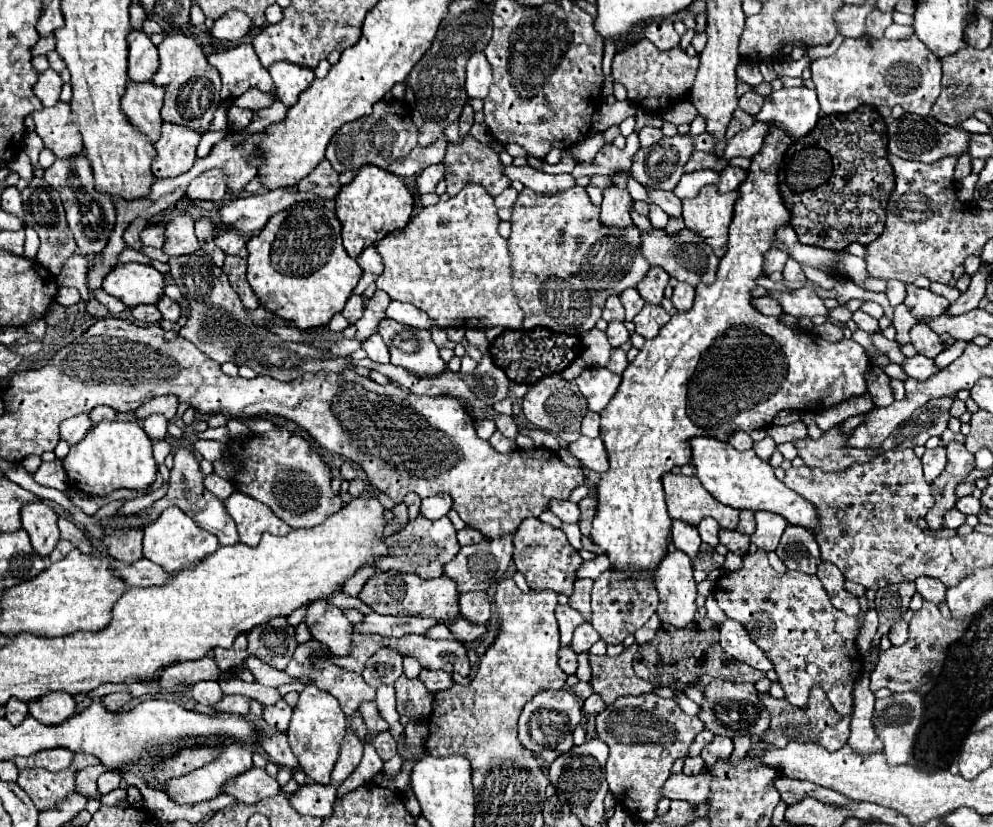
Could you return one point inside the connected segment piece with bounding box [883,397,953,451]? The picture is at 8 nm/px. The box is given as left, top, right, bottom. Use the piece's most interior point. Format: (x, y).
(931, 419)

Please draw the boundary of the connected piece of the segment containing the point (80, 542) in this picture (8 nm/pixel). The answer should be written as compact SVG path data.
M59 517L59 531L61 531L61 539L71 541L81 553L91 553L91 541L89 541L89 537L69 517Z

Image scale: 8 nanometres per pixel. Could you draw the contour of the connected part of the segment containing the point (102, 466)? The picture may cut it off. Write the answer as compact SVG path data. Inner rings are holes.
M101 421L63 459L69 489L105 497L117 489L147 489L155 481L157 465L151 455L151 439L135 421Z

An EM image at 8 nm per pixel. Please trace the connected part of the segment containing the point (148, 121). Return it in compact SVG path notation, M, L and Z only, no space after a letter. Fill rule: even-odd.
M127 83L127 91L121 99L121 107L127 119L149 135L149 141L157 141L161 135L161 107L163 107L163 87L147 83Z

